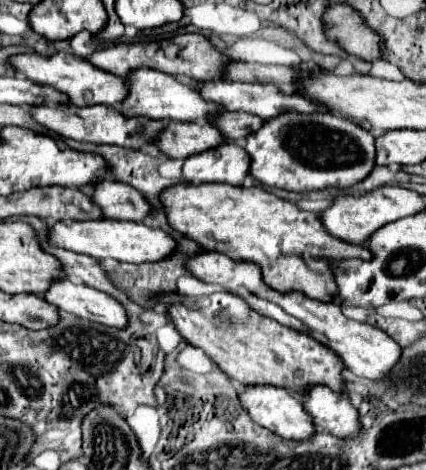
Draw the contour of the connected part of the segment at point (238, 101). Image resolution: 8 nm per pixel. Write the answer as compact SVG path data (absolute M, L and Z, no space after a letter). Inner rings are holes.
M205 81L201 85L197 85L199 95L205 101L213 101L217 105L221 105L227 111L245 111L245 113L253 113L259 117L273 117L277 113L285 113L285 111L327 111L317 103L309 103L309 99L297 95L297 93L287 93L281 91L275 85L257 85L257 83L241 83L241 81Z

